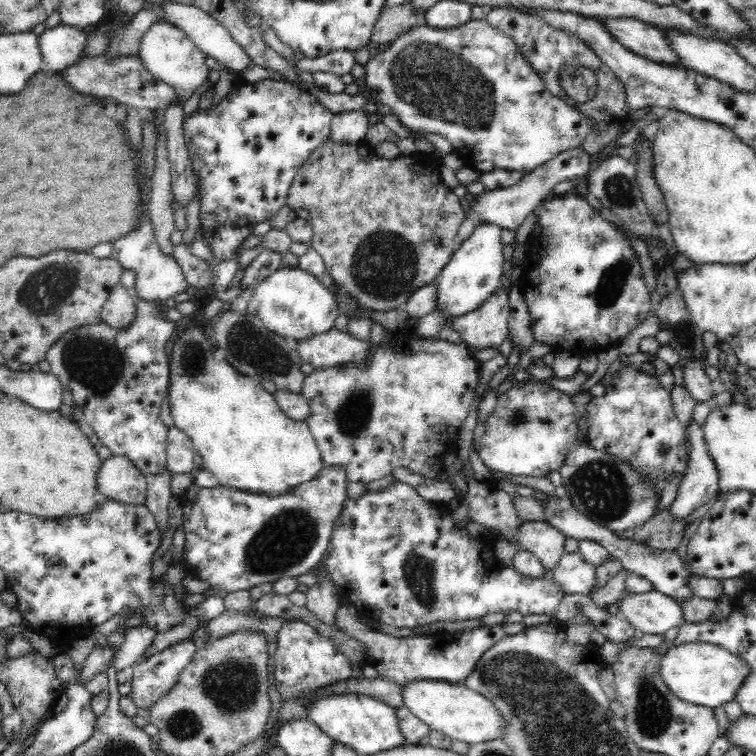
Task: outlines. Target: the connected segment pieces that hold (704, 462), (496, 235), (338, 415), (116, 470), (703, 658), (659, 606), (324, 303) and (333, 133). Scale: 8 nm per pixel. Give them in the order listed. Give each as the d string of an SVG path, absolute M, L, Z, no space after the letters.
M691 421L686 429L690 444L689 469L668 509L673 521L684 521L698 508L720 495L718 474L700 425Z
M482 223L476 226L471 235L456 248L449 262L436 278L437 310L456 318L471 310L476 310L494 288L498 288L504 268L504 243L501 241L501 228Z
M405 325L399 327L398 330L388 331L388 342L385 345L370 343L368 349L370 354L366 354L366 358L362 358L360 362L346 362L342 366L328 366L328 368L318 368L305 378L301 395L308 401L310 412L306 417L306 425L310 429L310 434L320 451L320 459L322 459L323 467L326 468L343 468L346 471L346 479L348 483L360 483L363 485L370 484L375 480L380 480L389 476L393 477L393 471L398 468L406 468L412 474L436 480L445 473L446 467L444 458L448 453L457 453L458 432L460 426L466 422L470 406L474 402L474 392L476 392L476 384L478 384L478 375L480 374L481 362L474 357L468 345L450 343L446 340L438 338L438 335L430 336L430 338L416 338L413 335L413 327Z
M111 456L103 460L95 482L97 499L101 501L112 499L125 504L145 504L145 475L126 457Z
M705 642L674 645L660 655L658 673L664 685L678 699L691 705L716 708L734 699L734 694L750 672L742 659L722 647Z
M661 592L630 593L615 604L620 615L635 628L636 636L664 634L669 628L683 623L679 602Z
M299 267L281 268L260 281L247 297L247 312L258 317L268 330L278 336L295 340L330 330L339 314L332 291Z
M362 109L336 113L332 117L329 141L338 145L353 145L362 142L368 130L368 120Z

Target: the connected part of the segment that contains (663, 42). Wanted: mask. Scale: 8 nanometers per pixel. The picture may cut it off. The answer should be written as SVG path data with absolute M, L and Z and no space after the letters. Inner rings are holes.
M593 18L593 20L597 20L597 22L601 23L601 26L611 35L616 38L616 41L622 45L623 48L626 48L627 50L630 50L633 54L636 54L637 56L649 59L650 61L661 63L664 65L679 65L679 60L677 60L677 57L675 56L675 53L672 51L672 48L670 45L668 45L667 39L663 38L663 34L655 28L654 25L650 25L647 23L644 23L643 21L634 19L634 18L604 18L604 19L598 19Z

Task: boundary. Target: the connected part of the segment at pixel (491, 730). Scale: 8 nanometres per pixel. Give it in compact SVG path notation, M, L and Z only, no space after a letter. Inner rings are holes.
M414 678L400 686L400 695L402 695L402 705L408 709L422 723L428 725L430 731L444 733L452 740L460 740L468 745L477 744L477 742L486 742L486 740L500 739L504 732L504 721L502 715L496 712L494 705L481 694L475 693L466 687L463 682L444 682L438 679L430 680L429 678Z

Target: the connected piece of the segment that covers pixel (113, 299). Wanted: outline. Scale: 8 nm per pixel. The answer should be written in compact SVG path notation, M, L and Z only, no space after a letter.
M118 283L110 291L110 296L102 307L101 322L110 328L125 331L136 318L136 303L134 290L126 289Z

